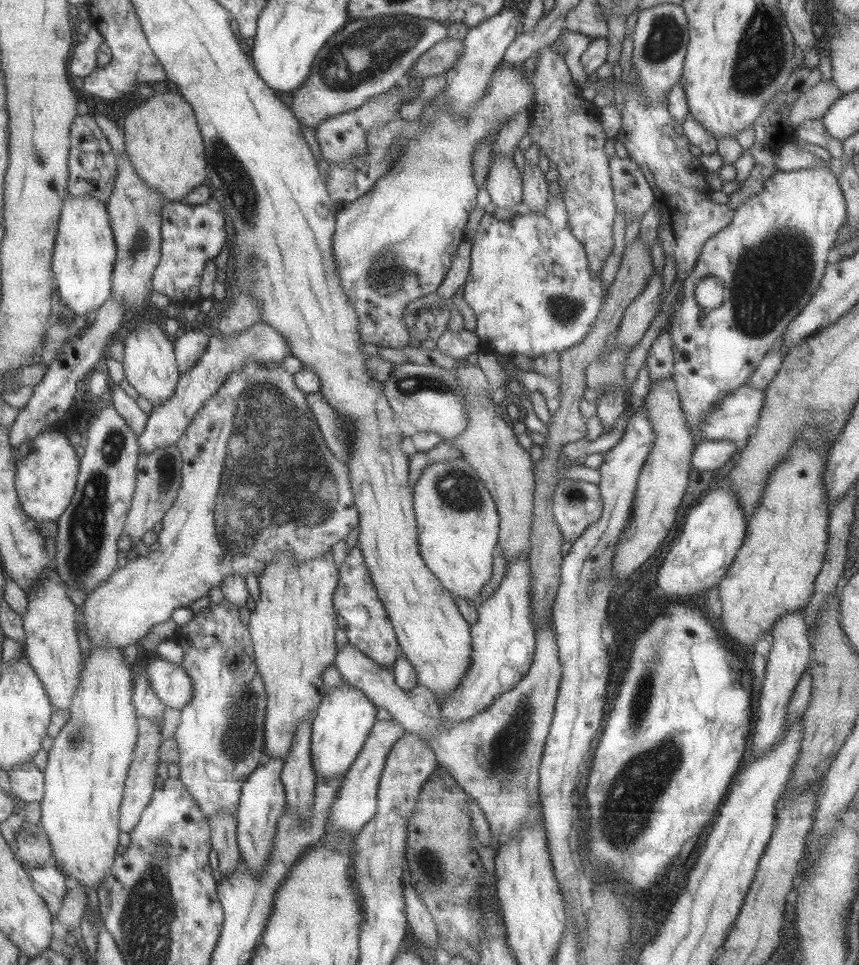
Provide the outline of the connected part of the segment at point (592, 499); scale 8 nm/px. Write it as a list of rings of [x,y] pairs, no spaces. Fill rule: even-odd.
[[[561,479],[552,494],[552,513],[564,542],[581,536],[585,527],[599,520],[603,501],[592,483]]]

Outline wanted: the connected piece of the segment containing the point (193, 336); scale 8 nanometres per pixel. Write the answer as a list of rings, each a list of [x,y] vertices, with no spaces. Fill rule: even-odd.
[[[199,328],[199,331],[188,331],[180,338],[173,339],[174,359],[177,366],[177,374],[183,374],[191,366],[195,366],[197,359],[207,347],[210,336],[208,330]]]

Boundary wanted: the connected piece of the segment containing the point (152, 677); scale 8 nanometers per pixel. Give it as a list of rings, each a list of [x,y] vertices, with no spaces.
[[[156,655],[145,669],[147,680],[157,698],[169,708],[181,710],[191,700],[191,679],[180,665],[161,660]]]

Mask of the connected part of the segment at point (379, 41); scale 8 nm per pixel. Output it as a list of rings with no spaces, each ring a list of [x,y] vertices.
[[[377,14],[365,18],[349,20],[333,37],[330,36],[317,51],[305,82],[292,92],[291,110],[307,127],[314,128],[325,117],[330,117],[343,111],[350,111],[363,104],[370,96],[381,94],[393,89],[397,84],[403,84],[410,68],[417,58],[429,50],[441,39],[447,38],[447,23],[431,19],[417,18],[410,14]]]

